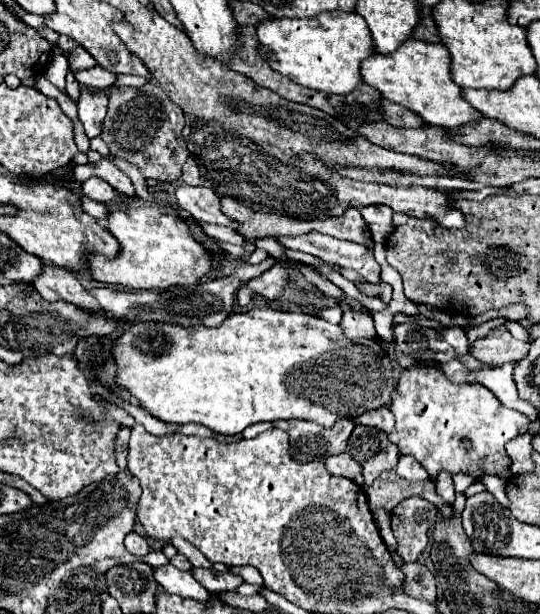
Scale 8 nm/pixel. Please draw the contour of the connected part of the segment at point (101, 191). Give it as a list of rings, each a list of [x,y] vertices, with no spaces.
[[[101,179],[85,181],[85,185],[81,185],[81,187],[83,187],[83,195],[87,195],[89,199],[99,201],[99,203],[109,203],[109,201],[113,201],[117,197],[117,191],[109,183],[105,183]]]

